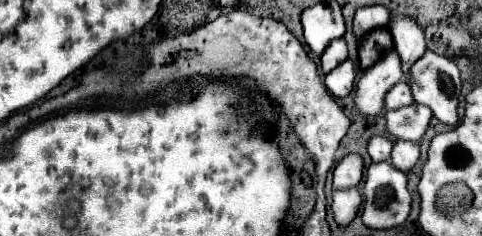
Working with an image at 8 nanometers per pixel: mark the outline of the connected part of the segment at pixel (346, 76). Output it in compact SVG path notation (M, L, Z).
M344 60L340 66L336 66L332 72L326 74L326 88L338 96L338 98L344 98L348 96L348 92L352 90L354 86L354 64L352 60Z

